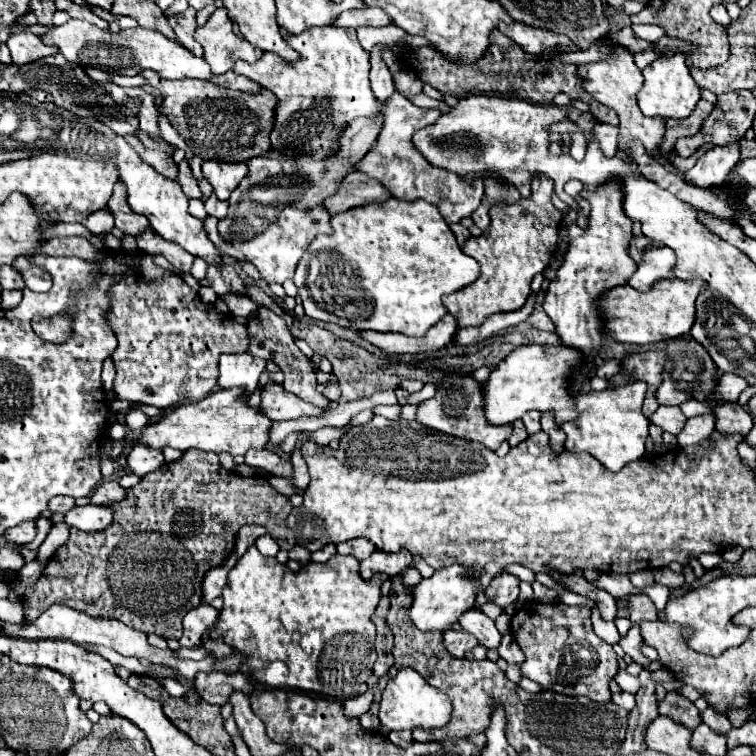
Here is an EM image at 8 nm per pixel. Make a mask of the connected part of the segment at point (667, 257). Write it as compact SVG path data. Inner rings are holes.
M659 246L645 250L643 262L639 262L637 272L629 278L629 286L647 292L657 280L663 278L675 278L675 252L671 248Z

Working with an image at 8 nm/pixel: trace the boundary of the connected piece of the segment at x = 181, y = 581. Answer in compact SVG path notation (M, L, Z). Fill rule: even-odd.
M195 448L185 450L183 456L181 456L177 462L163 464L159 470L147 474L145 478L139 480L137 486L127 488L125 492L127 492L127 494L125 494L123 500L119 500L119 502L105 502L105 504L103 504L105 508L113 508L113 524L111 524L109 528L105 528L105 530L101 530L101 532L71 530L71 538L67 540L67 544L63 544L63 546L51 556L51 560L47 562L43 574L41 574L41 578L39 578L39 582L37 582L31 590L25 592L25 614L27 614L29 620L35 620L35 618L37 618L41 612L45 612L45 608L49 608L51 604L65 604L65 606L71 606L71 608L75 608L75 610L85 612L87 616L117 618L117 620L121 620L123 624L127 624L127 626L131 626L131 628L137 628L137 630L141 630L141 632L145 632L145 634L159 634L159 636L163 636L163 638L175 638L175 640L179 640L179 638L181 638L181 620L183 620L185 612L191 610L191 608L195 608L197 604L201 604L201 582L203 582L203 576L205 576L211 568L221 566L221 564L233 554L235 536L237 536L237 532L239 532L241 526L245 526L245 524L261 524L261 526L265 526L267 532L271 534L271 538L273 538L273 540L279 544L279 548L285 550L285 552L289 552L289 550L295 546L295 536L293 536L293 532L291 532L291 530L287 528L287 524L285 524L285 518L287 518L287 514L289 514L291 508L293 508L293 506L287 502L287 498L285 498L283 494L275 492L275 490L269 486L267 478L263 478L263 476L251 476L251 478L247 478L247 476L241 476L241 474L235 472L235 470L233 470L233 472L231 472L231 470L225 470L225 468L219 464L217 456L215 456L215 454L209 454L209 452L201 452L201 450L195 450ZM221 506L237 506L237 514L233 514L233 508L227 510L227 508L221 508Z

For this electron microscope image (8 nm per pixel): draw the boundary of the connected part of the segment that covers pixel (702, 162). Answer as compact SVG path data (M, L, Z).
M739 142L715 146L699 156L697 164L689 172L685 172L685 180L699 188L721 186L733 164L737 164L737 160L739 160Z

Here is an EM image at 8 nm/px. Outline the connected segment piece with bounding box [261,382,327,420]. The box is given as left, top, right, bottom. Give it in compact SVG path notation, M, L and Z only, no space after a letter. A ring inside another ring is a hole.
M267 384L261 392L261 412L271 420L291 420L299 416L321 416L327 410L313 408L313 404L303 402L299 396L287 392L281 384Z

